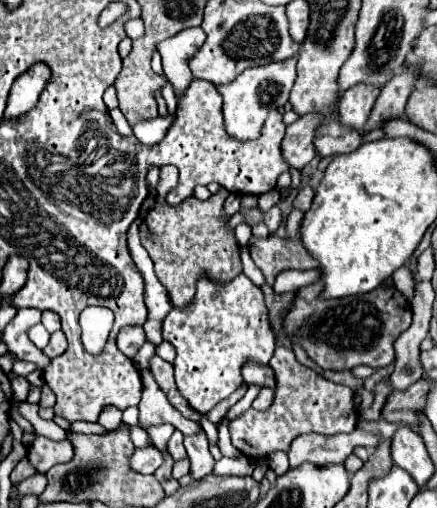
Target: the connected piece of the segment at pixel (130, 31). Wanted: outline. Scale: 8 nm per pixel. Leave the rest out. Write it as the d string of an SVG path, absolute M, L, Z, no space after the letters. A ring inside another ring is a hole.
M140 18L128 20L128 22L124 24L124 30L126 30L128 38L132 38L132 40L136 40L136 38L142 38L142 36L144 36L144 24L142 24L142 20L140 20Z

